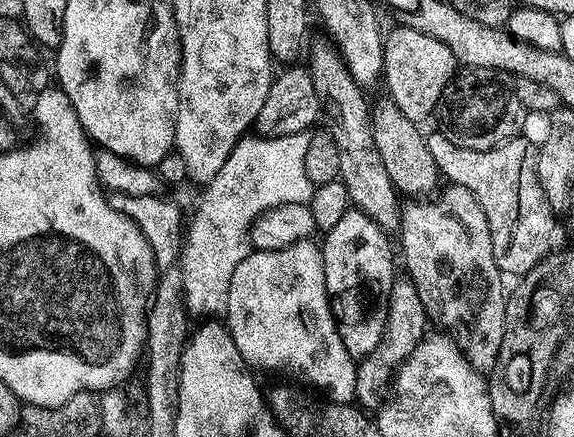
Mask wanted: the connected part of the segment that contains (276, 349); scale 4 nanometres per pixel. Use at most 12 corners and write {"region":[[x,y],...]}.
{"region":[[317,241],[251,249],[224,325],[247,367],[355,401]]}

